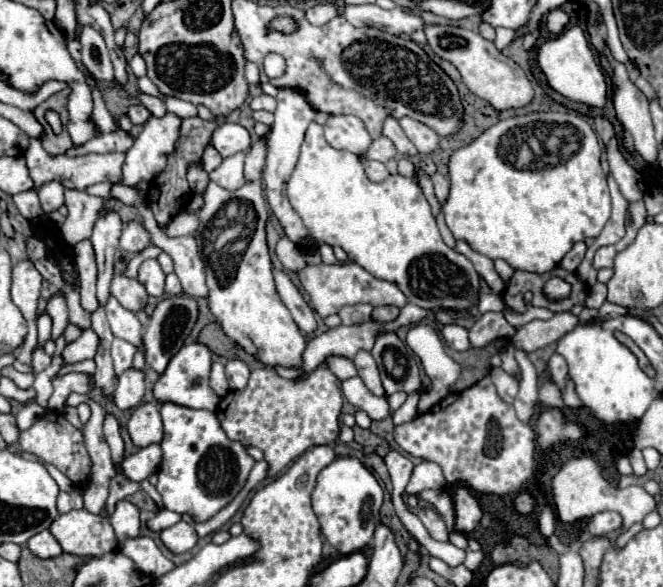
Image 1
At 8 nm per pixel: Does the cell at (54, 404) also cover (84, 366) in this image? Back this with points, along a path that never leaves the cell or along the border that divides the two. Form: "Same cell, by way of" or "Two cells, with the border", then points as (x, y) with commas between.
Two cells, with the border (58, 375), (65, 376), (67, 373), (70, 372), (79, 372), (86, 373), (92, 376)

